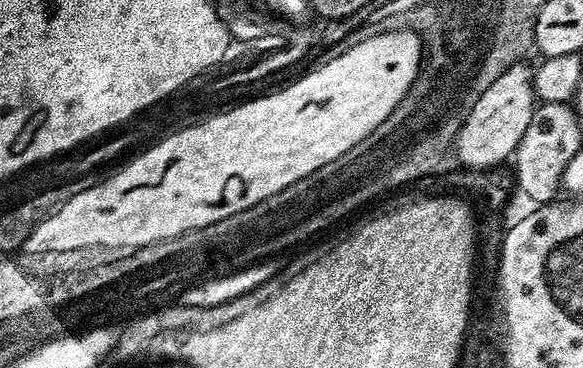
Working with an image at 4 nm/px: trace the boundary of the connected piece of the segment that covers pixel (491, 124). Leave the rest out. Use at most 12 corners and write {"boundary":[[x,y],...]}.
{"boundary":[[516,65],[480,95],[453,155],[485,171],[512,158],[537,106]]}

